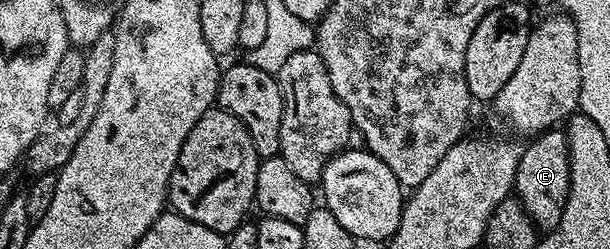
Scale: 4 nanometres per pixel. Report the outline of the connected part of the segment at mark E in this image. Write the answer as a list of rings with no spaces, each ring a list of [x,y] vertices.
[[[559,129],[536,134],[528,143],[531,144],[523,147],[523,156],[517,165],[513,191],[536,228],[546,233],[557,226],[561,213],[565,213],[565,201],[569,197],[569,145],[566,134]]]

